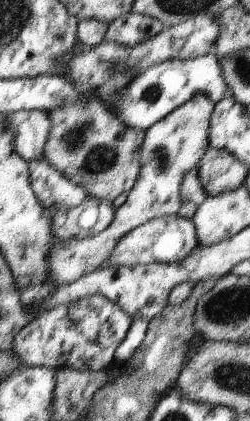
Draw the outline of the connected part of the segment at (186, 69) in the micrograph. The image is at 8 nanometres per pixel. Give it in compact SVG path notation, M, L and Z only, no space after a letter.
M213 51L192 59L173 59L150 66L135 76L126 91L116 96L109 110L118 114L131 128L146 131L195 96L204 95L217 104L227 92L227 83Z

